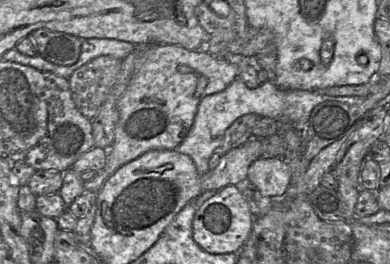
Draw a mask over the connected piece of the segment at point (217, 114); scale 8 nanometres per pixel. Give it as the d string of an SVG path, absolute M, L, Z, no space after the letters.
M236 78L225 90L205 96L199 103L194 122L176 151L186 154L195 163L199 173L205 174L209 169L209 159L219 148L231 124L246 114L256 114L259 117L269 117L281 124L303 126L310 117L315 106L326 100L335 100L346 104L359 104L363 96L330 96L322 91L283 90L274 83L267 81L251 89L240 78Z

